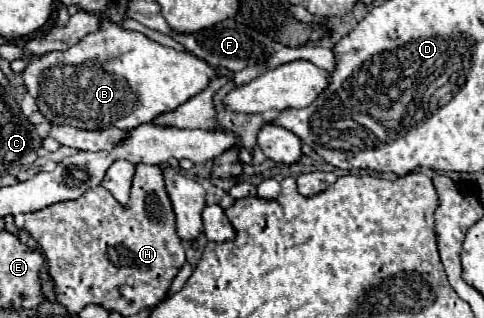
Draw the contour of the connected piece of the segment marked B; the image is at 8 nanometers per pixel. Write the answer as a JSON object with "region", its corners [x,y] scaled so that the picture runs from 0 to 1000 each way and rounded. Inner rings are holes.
{"region":[[[213,57],[200,101],[180,107],[143,157],[101,164],[60,189],[56,214],[43,226],[43,245],[56,289],[72,308],[81,352],[105,390],[143,390],[163,409],[213,409],[217,396],[242,396],[267,415],[300,384],[316,384],[329,358],[362,346],[366,333],[424,283],[432,252],[444,245],[444,220],[395,164],[341,151],[287,101],[258,94],[246,75]]]}

